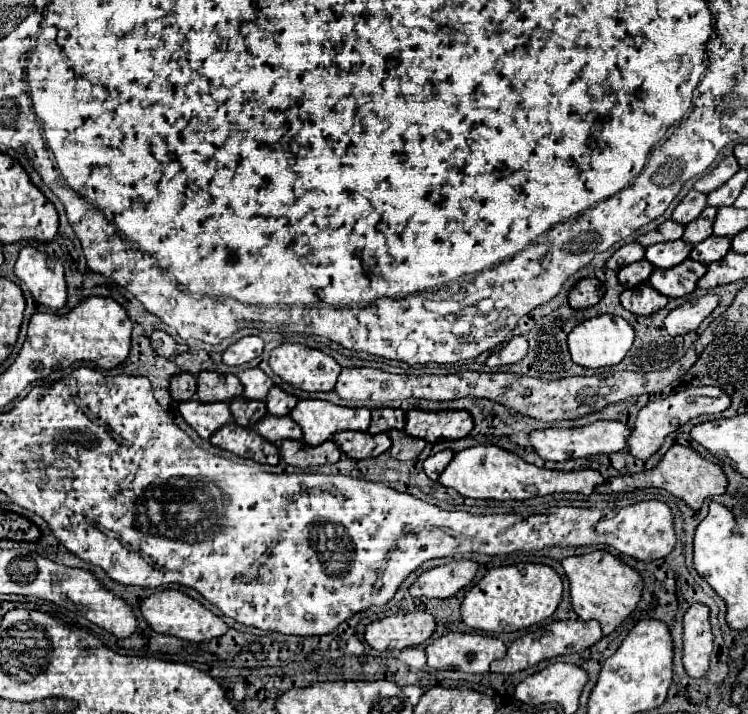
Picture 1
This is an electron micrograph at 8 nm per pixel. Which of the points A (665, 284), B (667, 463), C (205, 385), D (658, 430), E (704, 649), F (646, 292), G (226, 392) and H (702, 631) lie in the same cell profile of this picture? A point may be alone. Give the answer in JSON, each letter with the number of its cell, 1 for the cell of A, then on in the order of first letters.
{"A":1,"B":2,"C":3,"D":4,"E":5,"F":6,"G":3,"H":5}

